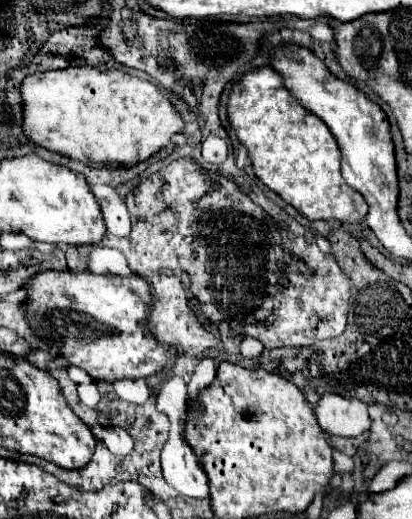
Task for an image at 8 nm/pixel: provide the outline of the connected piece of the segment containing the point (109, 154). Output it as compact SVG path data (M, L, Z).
M68 66L64 70L50 70L26 76L22 86L24 102L24 130L38 144L48 150L78 158L98 168L130 168L148 160L160 148L168 146L172 136L182 132L186 122L176 112L172 102L158 90L156 84L130 76L120 70L100 72L92 66Z

